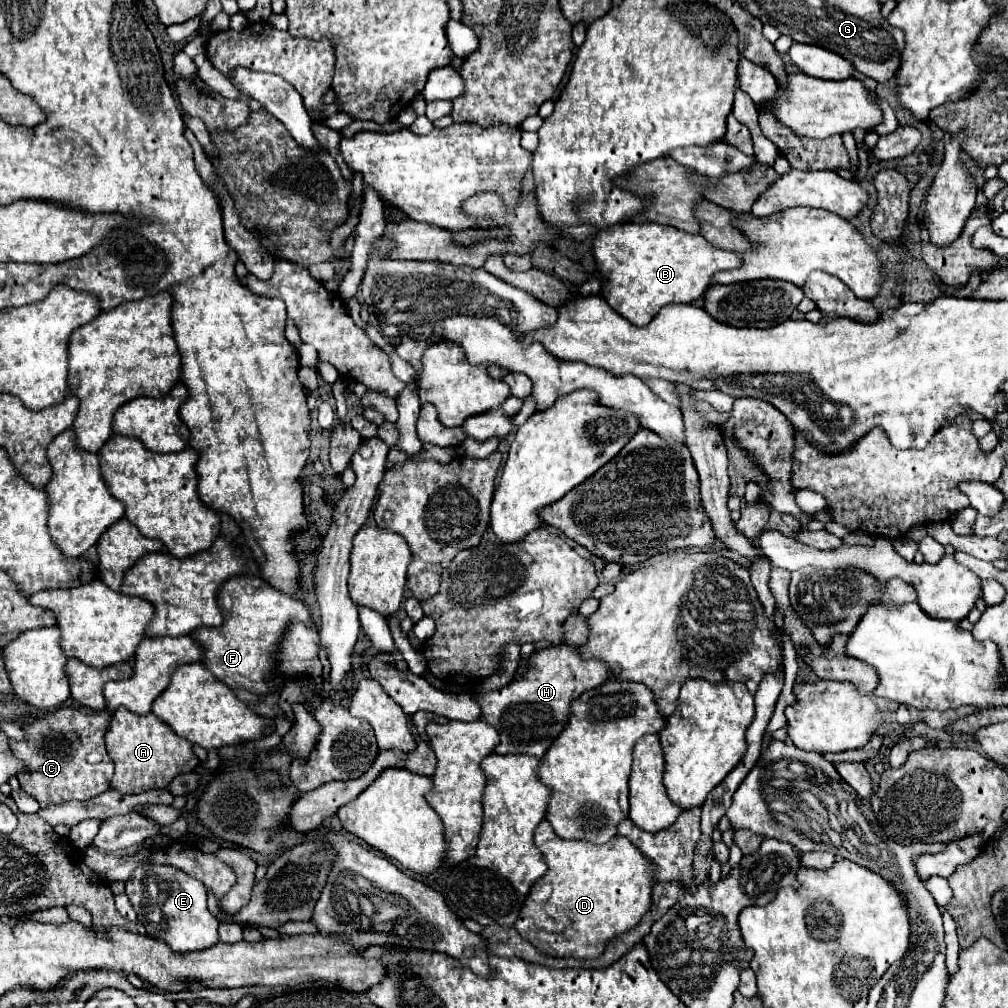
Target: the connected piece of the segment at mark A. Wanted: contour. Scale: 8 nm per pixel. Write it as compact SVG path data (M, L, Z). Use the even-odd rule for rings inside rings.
M117 708L105 734L107 752L115 762L115 776L111 788L125 794L139 794L147 790L167 788L171 780L183 772L193 772L199 766L199 758L193 752L193 744L173 734L173 730L159 720L153 712L135 714L127 708Z

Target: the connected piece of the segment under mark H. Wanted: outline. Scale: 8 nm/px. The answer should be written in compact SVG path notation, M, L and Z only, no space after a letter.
M549 646L535 652L529 660L523 678L513 680L501 690L481 694L481 718L499 730L501 742L497 754L531 754L541 758L553 740L563 732L571 716L571 702L589 688L601 686L609 680L611 668L599 658L581 658L579 646Z

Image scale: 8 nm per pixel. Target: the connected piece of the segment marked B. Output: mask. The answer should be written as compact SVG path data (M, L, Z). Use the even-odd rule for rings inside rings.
M657 222L613 226L613 230L607 232L601 230L593 240L593 254L599 270L607 278L601 296L615 312L637 326L649 324L667 304L695 302L701 298L715 272L743 266L737 252L715 248L701 234L689 234Z

